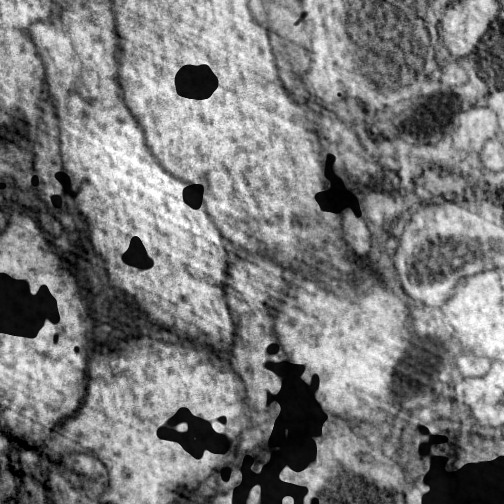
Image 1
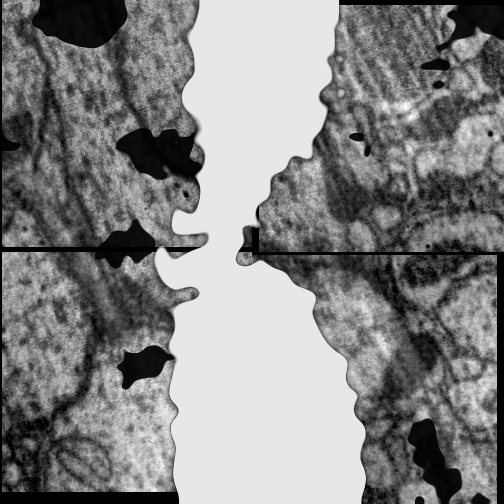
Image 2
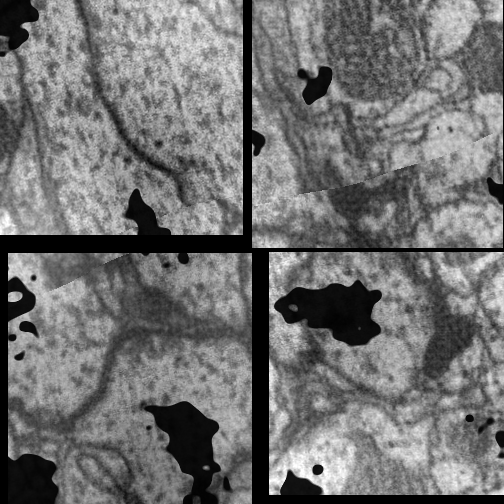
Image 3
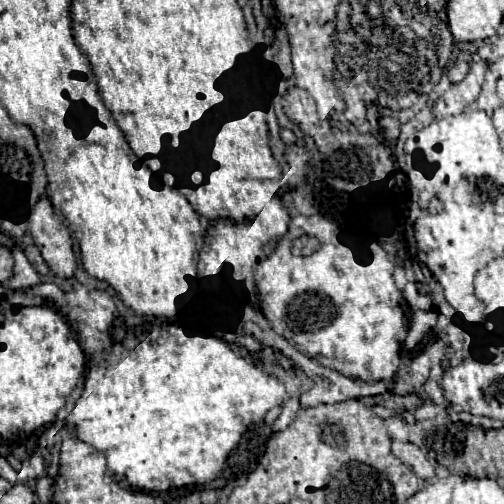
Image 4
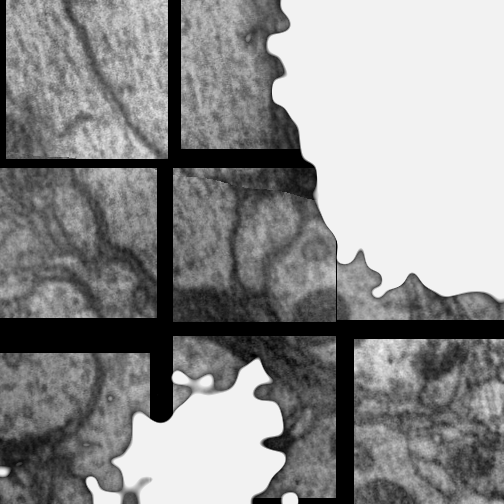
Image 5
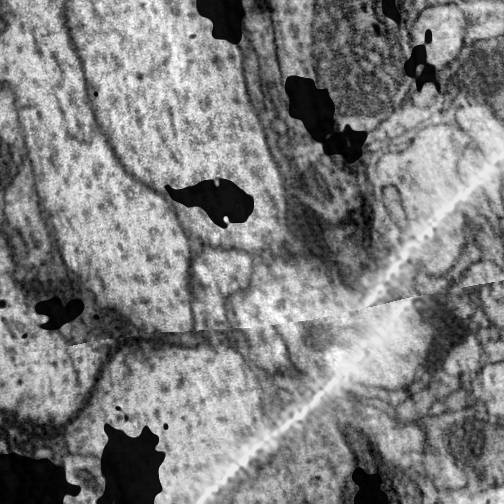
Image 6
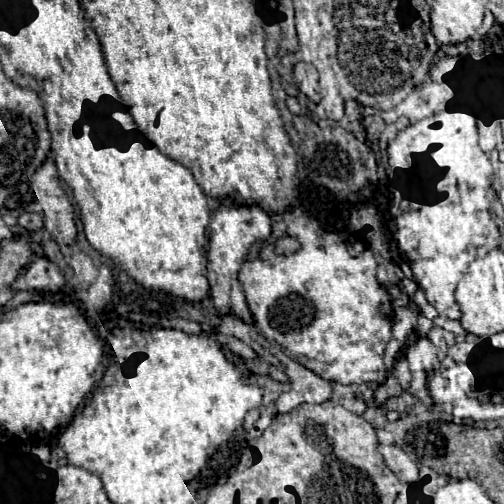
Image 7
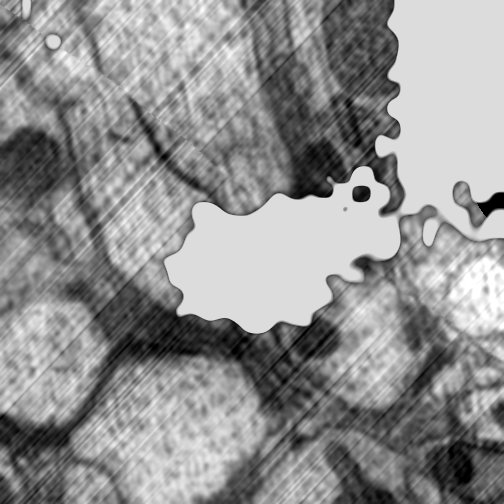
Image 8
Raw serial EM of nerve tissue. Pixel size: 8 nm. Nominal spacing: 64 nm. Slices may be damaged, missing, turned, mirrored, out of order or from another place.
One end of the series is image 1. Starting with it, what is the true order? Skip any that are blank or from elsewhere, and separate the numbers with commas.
1, 2, 3, 6, 8, 7, 4, 5

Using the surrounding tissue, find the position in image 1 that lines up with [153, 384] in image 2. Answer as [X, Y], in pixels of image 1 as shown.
[152, 396]

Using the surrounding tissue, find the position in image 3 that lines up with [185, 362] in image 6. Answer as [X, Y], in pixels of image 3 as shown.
[193, 353]

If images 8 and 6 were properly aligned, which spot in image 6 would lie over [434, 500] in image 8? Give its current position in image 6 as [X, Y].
[447, 475]

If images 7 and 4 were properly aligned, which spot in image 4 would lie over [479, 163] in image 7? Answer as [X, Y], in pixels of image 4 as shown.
[498, 162]

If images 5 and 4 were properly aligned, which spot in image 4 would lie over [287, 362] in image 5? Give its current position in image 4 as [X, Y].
[274, 352]

